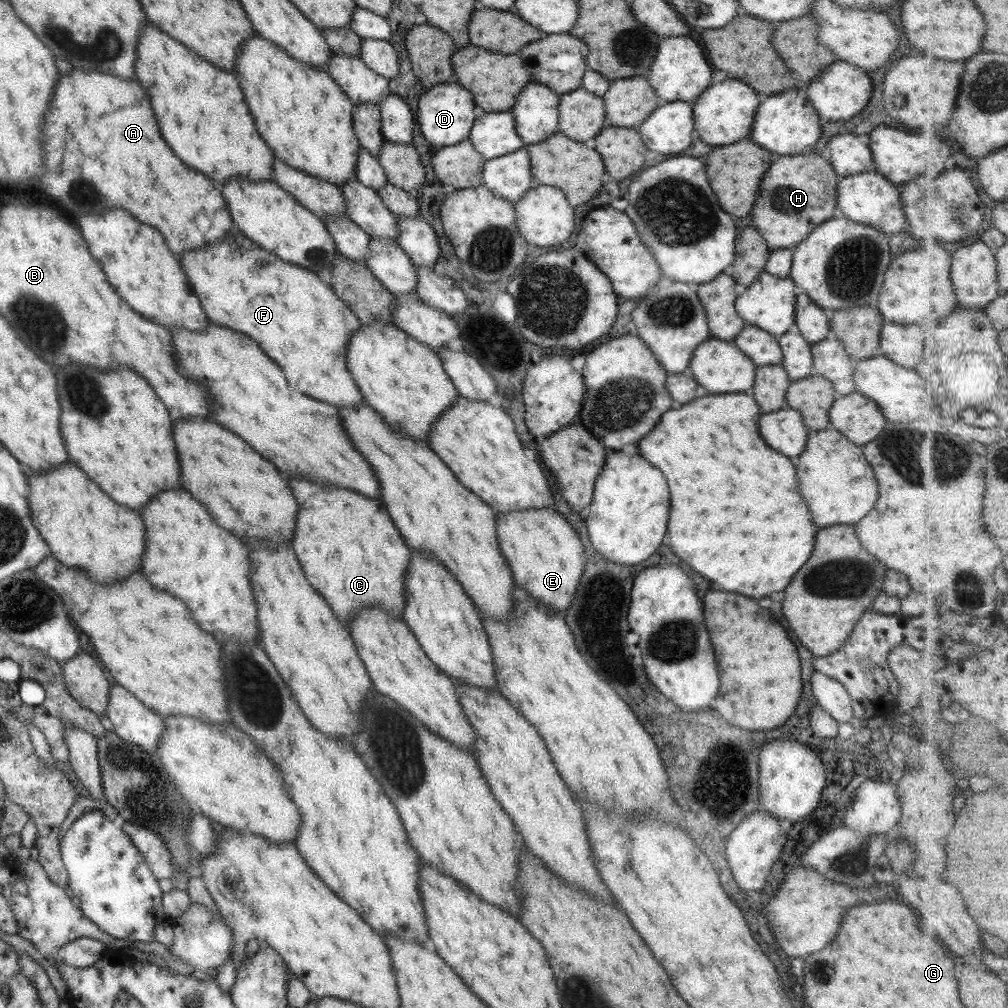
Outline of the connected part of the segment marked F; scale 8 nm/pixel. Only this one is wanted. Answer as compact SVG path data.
M229 234L211 246L205 246L195 252L185 252L179 256L180 268L185 272L193 288L192 294L199 299L209 322L241 332L253 342L257 342L263 354L267 354L283 370L291 388L307 394L309 398L329 402L331 406L338 408L357 406L363 401L355 381L347 371L344 357L347 338L351 338L351 334L361 326L361 323L347 305L337 298L330 285L301 266L279 260L273 254L262 250L258 244L244 238L242 234Z

